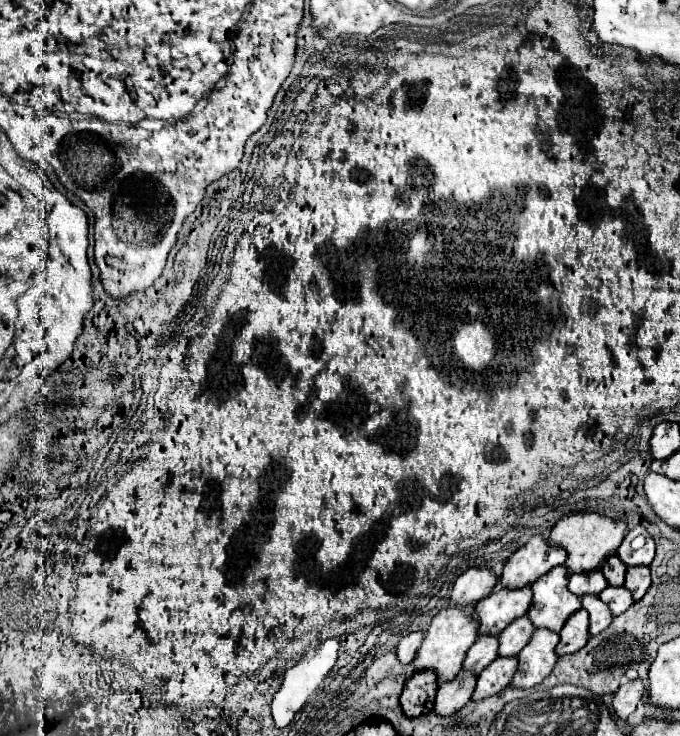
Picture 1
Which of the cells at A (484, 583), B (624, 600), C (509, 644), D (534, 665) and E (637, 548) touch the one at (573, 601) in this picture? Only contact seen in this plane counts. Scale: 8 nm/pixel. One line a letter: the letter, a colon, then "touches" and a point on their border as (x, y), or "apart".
A: apart
B: apart
C: touches (530, 621)
D: touches (547, 629)
E: apart

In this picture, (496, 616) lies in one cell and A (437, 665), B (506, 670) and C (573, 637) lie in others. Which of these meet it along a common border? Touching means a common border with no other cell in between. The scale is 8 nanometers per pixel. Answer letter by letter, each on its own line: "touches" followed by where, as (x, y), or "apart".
A: touches (475, 621)
B: apart
C: apart

